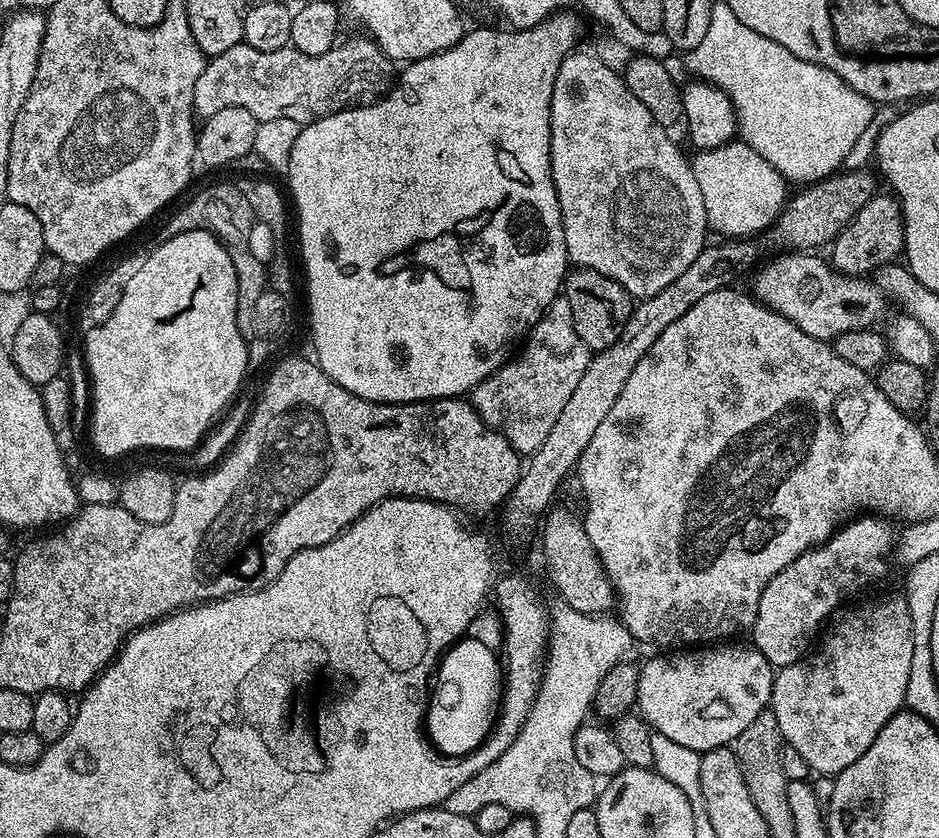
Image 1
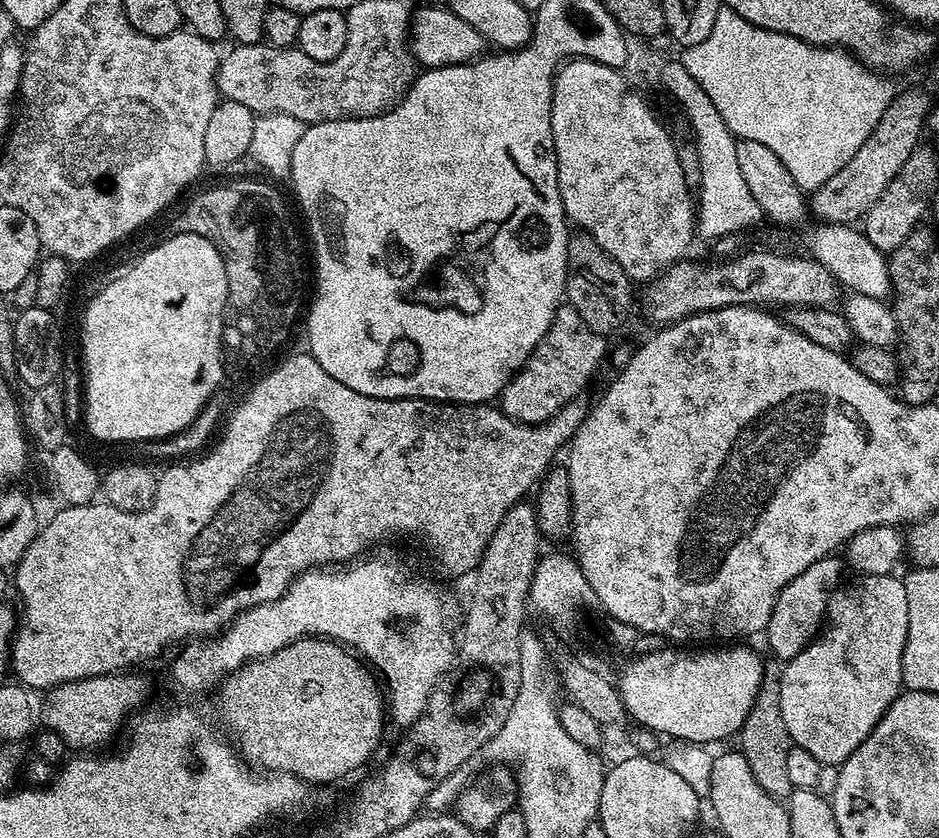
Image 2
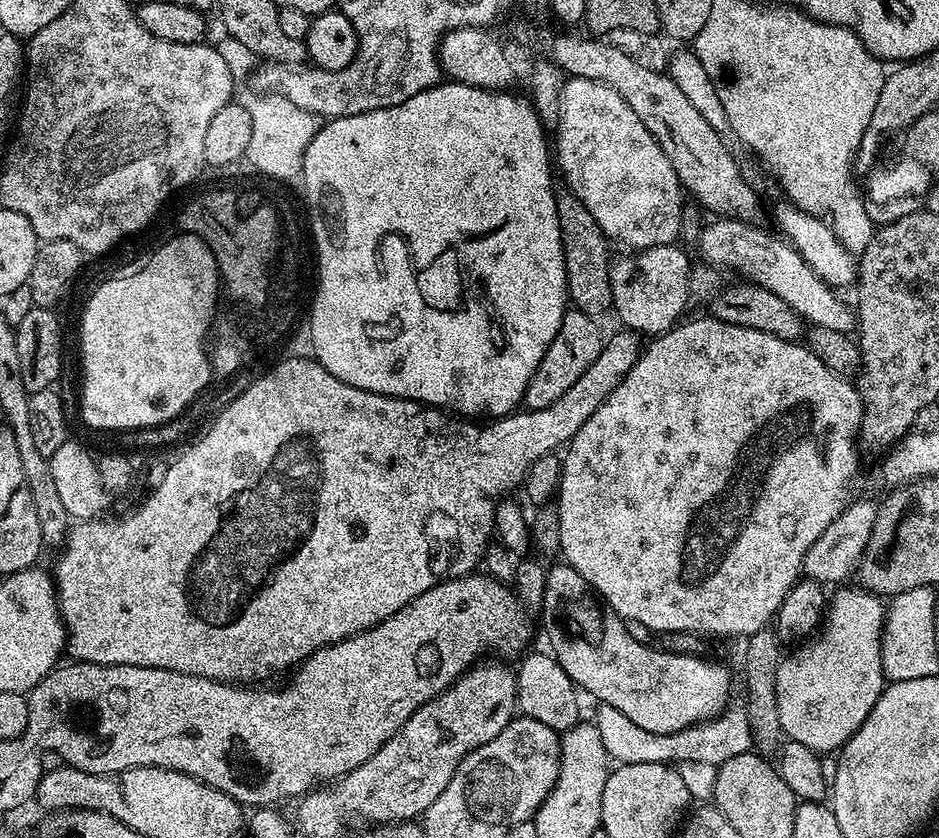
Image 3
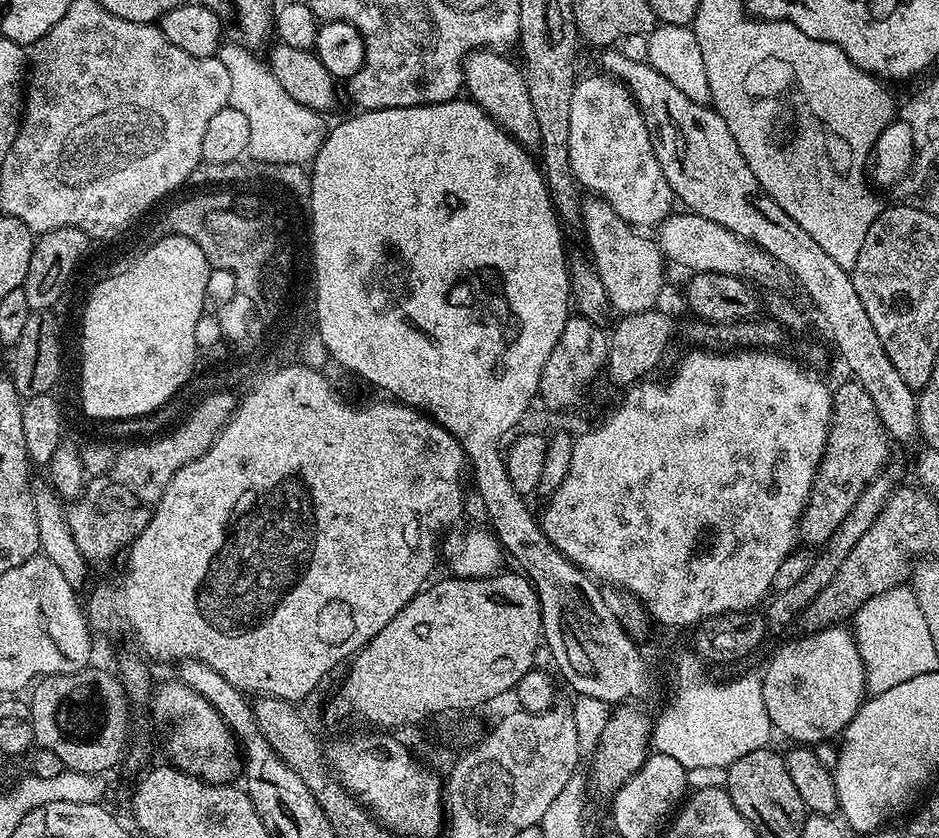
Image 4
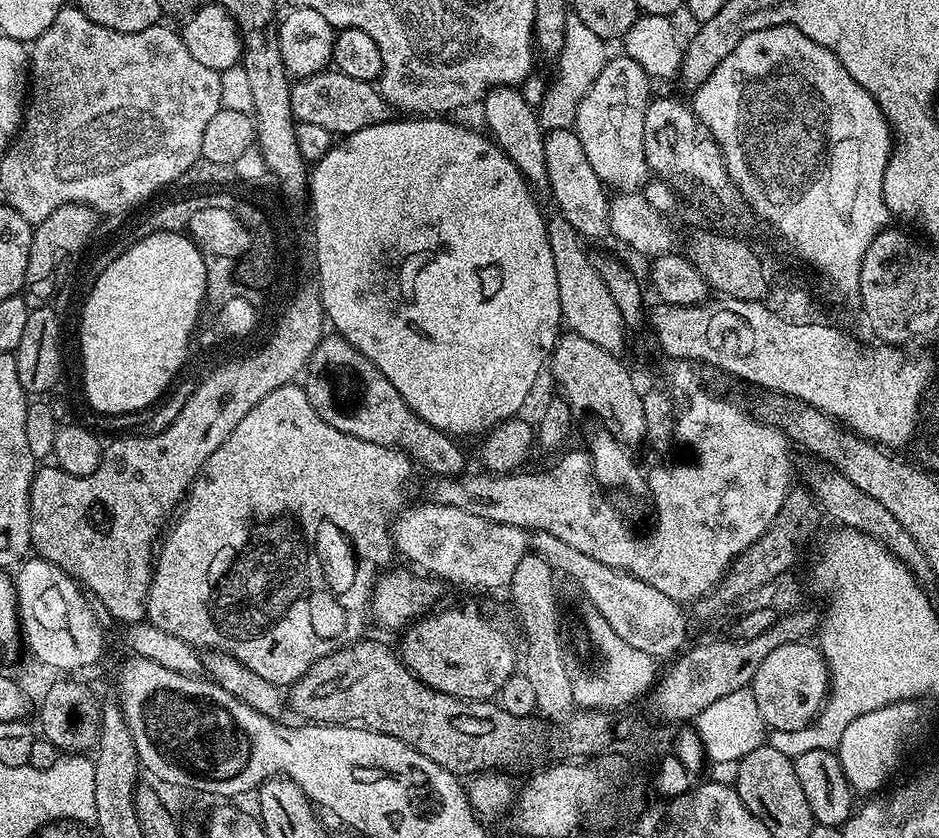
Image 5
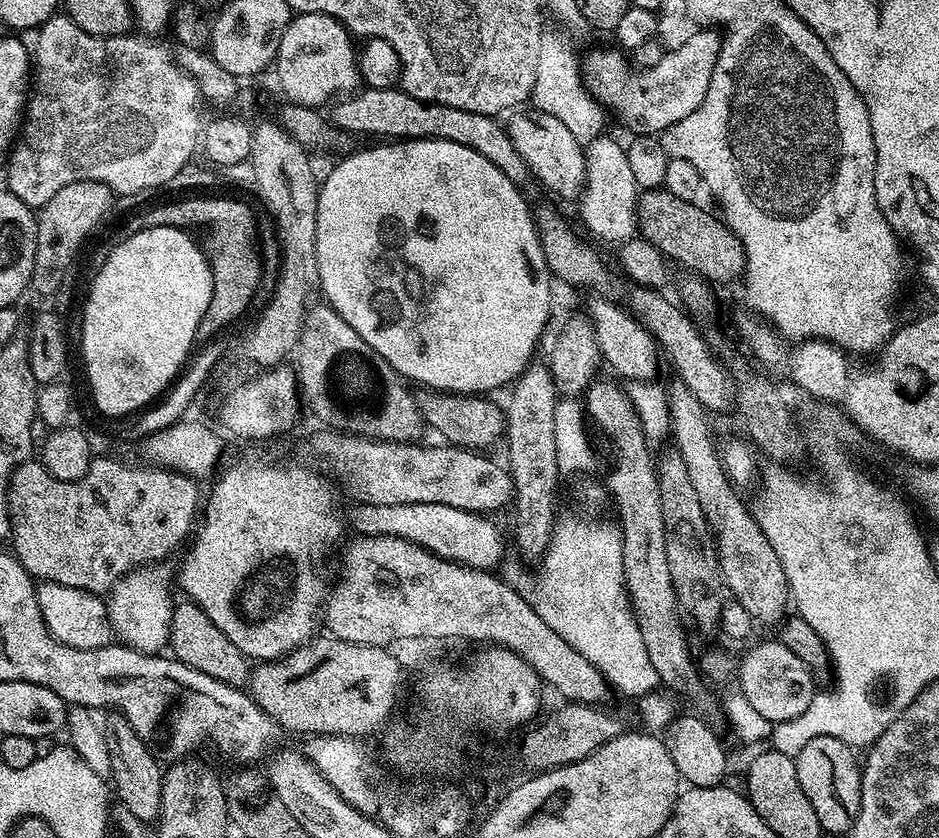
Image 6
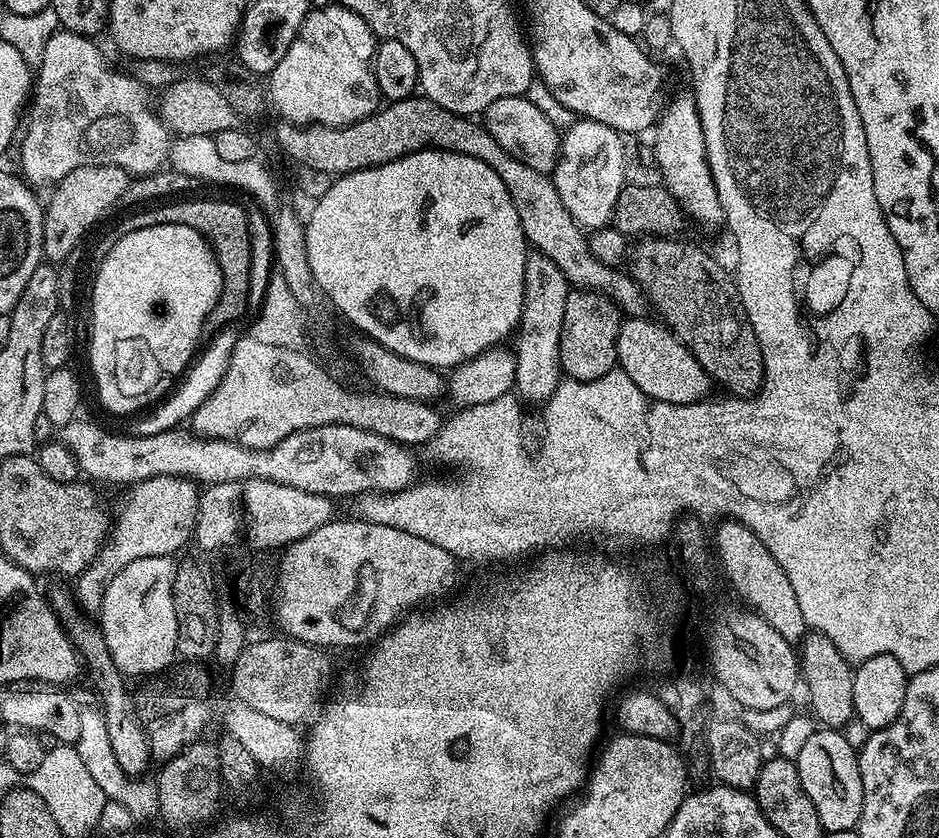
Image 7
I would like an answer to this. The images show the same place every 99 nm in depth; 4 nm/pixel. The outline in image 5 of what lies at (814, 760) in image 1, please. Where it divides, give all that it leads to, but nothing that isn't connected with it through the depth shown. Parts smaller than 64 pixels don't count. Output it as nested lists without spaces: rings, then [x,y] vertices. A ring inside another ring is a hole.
[[[801,642],[778,646],[778,650],[771,652],[766,662],[758,666],[758,674],[754,674],[750,689],[769,729],[802,730],[816,719],[824,707],[830,687],[828,663],[819,647],[812,645],[811,648],[810,645]]]

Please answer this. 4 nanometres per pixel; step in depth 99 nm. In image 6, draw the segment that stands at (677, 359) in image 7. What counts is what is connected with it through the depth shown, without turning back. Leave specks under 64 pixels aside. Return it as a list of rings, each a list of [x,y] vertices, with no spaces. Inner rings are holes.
[[[593,295],[588,304],[586,315],[594,326],[594,334],[598,338],[601,361],[617,372],[615,375],[624,382],[652,382],[657,379],[656,371],[662,362],[662,352],[655,337],[652,337],[631,311],[625,310],[613,300],[605,300],[602,296]]]

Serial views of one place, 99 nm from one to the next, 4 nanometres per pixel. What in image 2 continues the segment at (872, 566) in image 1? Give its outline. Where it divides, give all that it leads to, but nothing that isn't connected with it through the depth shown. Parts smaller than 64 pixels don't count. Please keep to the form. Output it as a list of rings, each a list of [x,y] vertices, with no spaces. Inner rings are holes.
[[[835,555],[824,556],[818,562],[806,566],[806,570],[802,570],[802,574],[798,574],[798,578],[794,578],[794,582],[790,582],[778,594],[766,629],[768,648],[777,656],[773,656],[777,661],[794,659],[804,647],[817,639],[826,620],[828,600],[842,584],[840,564],[836,559]]]

